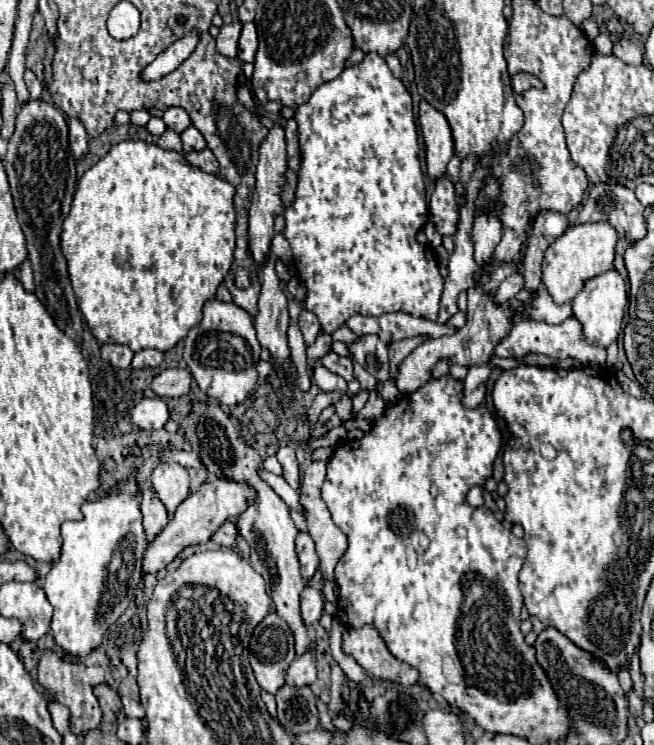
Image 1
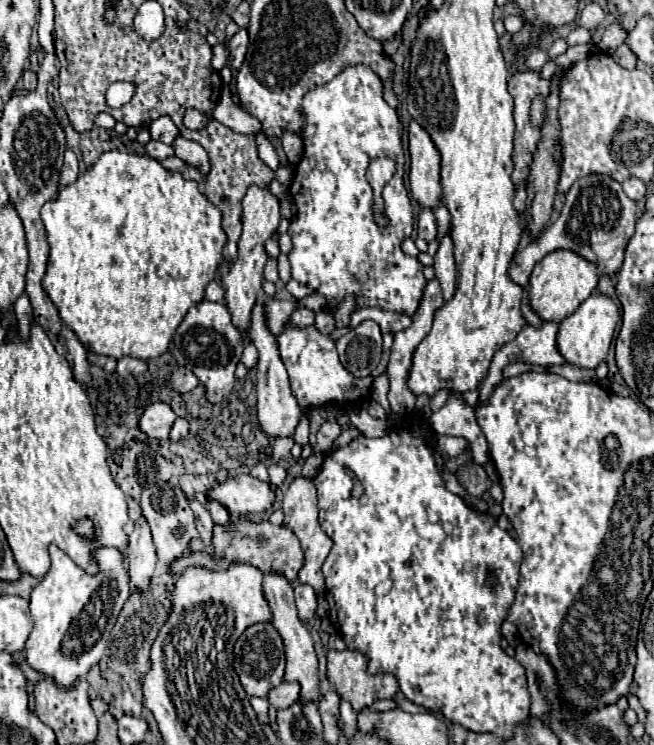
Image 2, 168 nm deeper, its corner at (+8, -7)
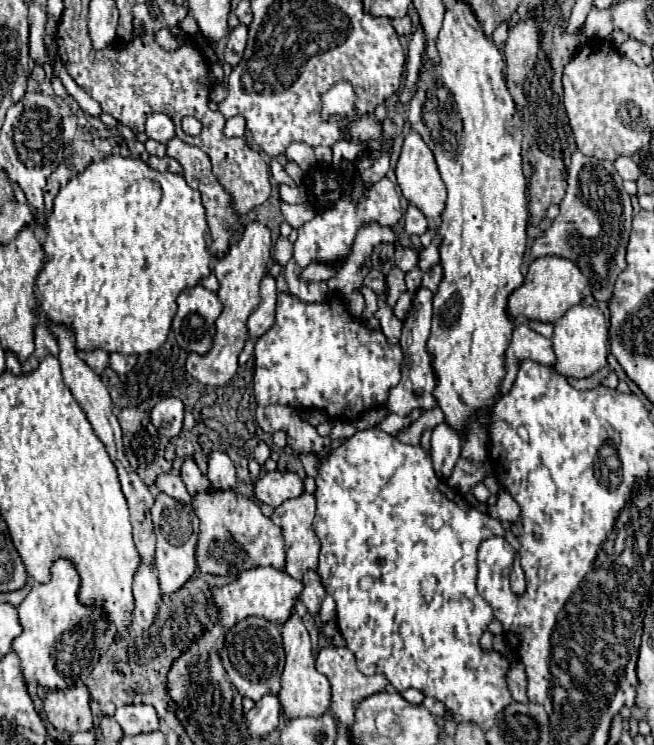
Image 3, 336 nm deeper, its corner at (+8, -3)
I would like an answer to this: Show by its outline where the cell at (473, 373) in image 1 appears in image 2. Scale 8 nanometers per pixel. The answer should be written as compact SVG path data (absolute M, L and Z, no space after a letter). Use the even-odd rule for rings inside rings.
M454 392L448 402L436 414L430 416L430 424L432 428L436 426L434 430L438 430L438 434L466 438L472 446L474 460L478 464L488 462L488 442L480 432L480 426L476 424L474 408L468 406L462 392Z

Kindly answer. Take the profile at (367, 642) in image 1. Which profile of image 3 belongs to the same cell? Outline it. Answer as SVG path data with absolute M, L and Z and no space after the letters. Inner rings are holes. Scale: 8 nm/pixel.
M322 648L318 658L316 658L316 670L320 674L324 674L330 680L332 686L332 704L330 710L336 718L336 722L344 728L352 726L354 720L354 710L356 706L370 694L376 692L384 692L388 680L384 676L364 676L358 668L356 668L356 658L348 648Z

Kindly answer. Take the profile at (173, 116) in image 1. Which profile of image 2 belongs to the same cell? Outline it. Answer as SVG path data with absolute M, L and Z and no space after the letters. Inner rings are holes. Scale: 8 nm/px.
M162 116L162 118L154 120L148 130L152 134L152 140L160 140L164 144L172 144L174 138L178 136L178 128L170 116Z

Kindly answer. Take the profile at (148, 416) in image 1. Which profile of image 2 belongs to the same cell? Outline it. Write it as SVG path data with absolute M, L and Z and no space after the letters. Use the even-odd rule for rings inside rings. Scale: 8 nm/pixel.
M154 402L144 410L138 426L148 438L168 438L168 432L174 420L176 420L176 414L168 404Z

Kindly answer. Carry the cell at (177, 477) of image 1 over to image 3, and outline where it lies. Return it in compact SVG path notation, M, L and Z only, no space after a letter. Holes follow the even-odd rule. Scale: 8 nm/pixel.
M156 494L154 498L156 504L152 506L152 520L154 520L154 532L158 536L156 570L158 570L162 594L170 596L172 592L180 590L196 570L194 552L198 542L198 516L194 514L190 504L184 504L176 498L170 498L166 494Z

